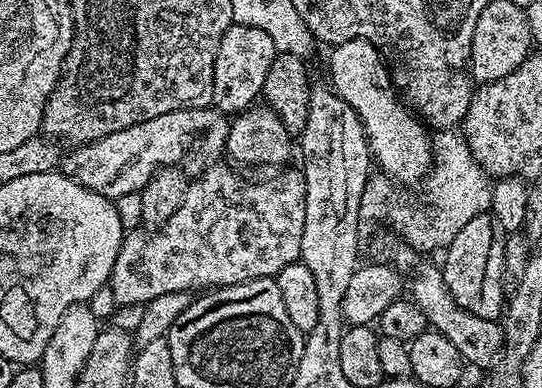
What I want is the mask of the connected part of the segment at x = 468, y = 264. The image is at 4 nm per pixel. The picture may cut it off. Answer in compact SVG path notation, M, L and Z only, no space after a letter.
M482 214L471 218L471 222L467 222L467 226L463 226L459 234L455 234L455 238L443 252L443 275L451 298L460 308L476 316L497 318L502 315L507 300L507 293L501 286L504 253L505 236L492 215Z

